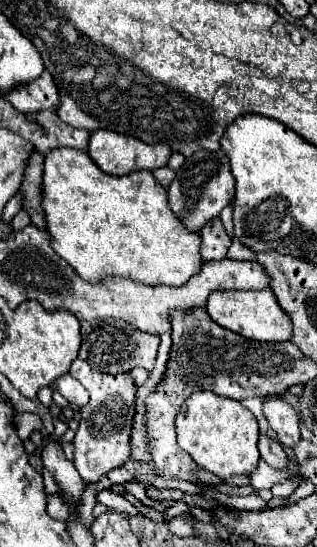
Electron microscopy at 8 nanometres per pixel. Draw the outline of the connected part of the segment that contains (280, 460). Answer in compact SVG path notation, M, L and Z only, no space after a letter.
M260 436L258 448L260 448L260 456L262 456L262 460L268 462L272 468L288 470L290 460L288 460L286 452L282 450L282 446L280 446L278 442L274 442L274 440L268 438L268 436Z

